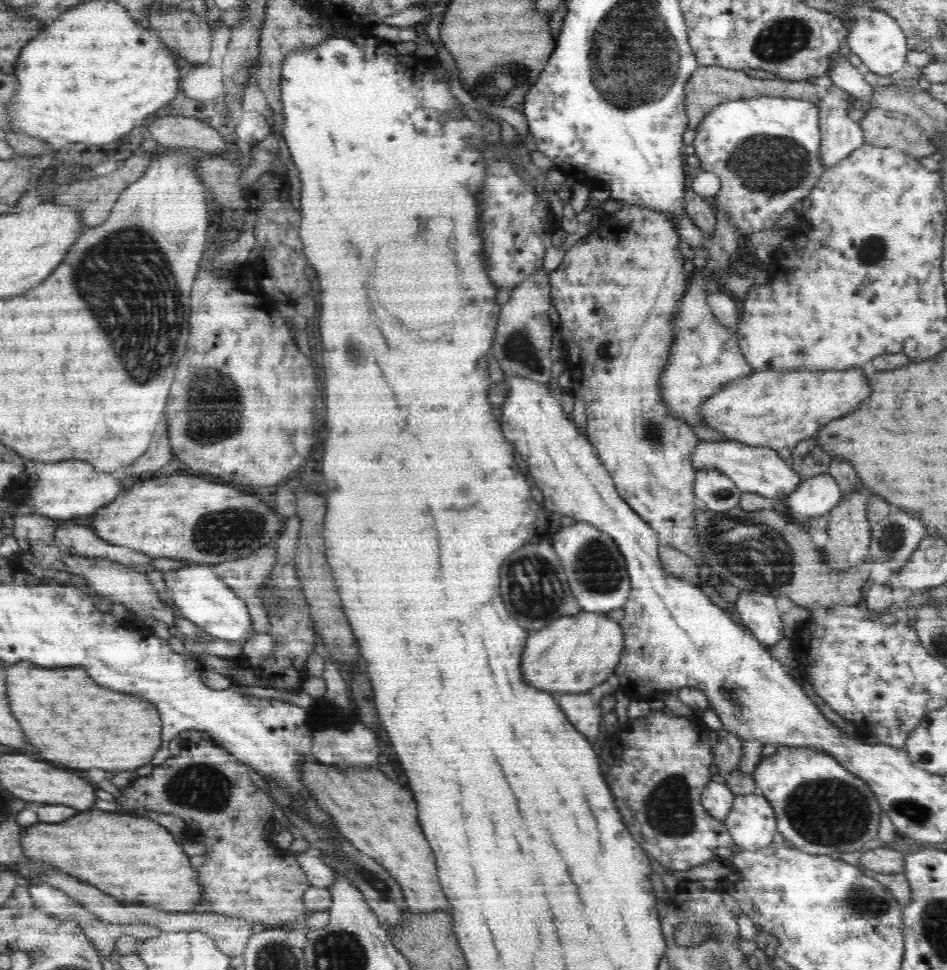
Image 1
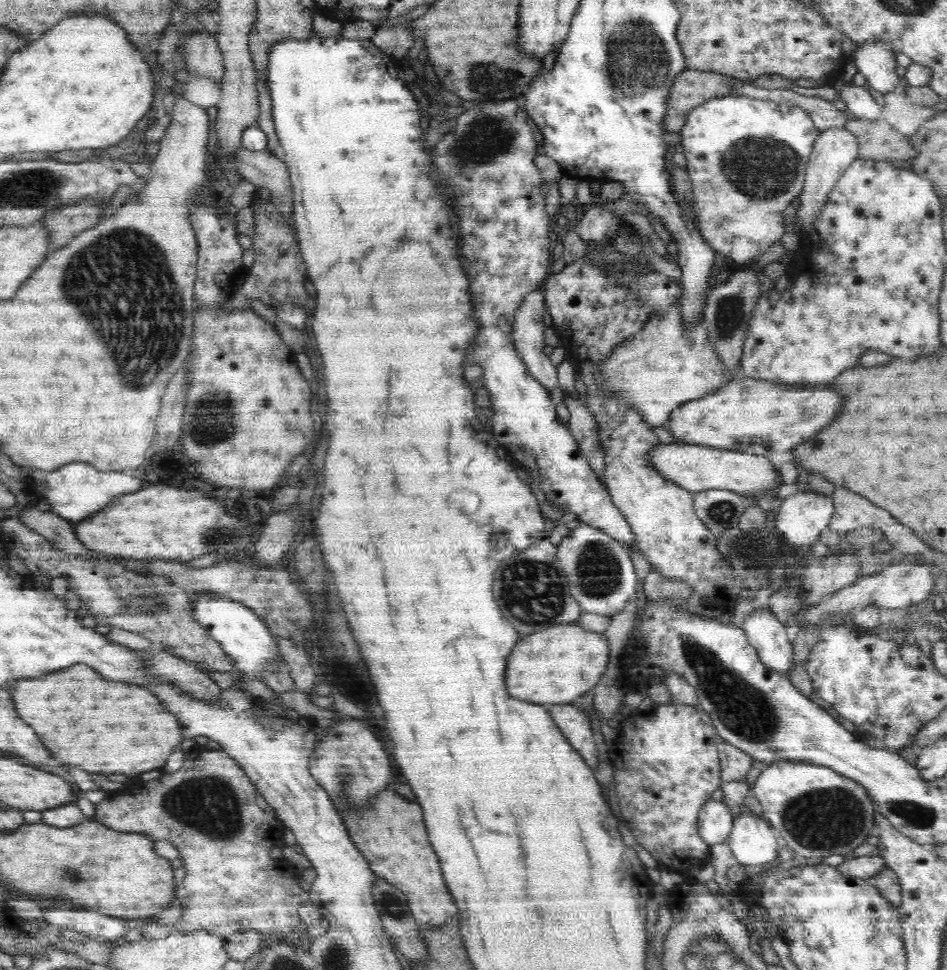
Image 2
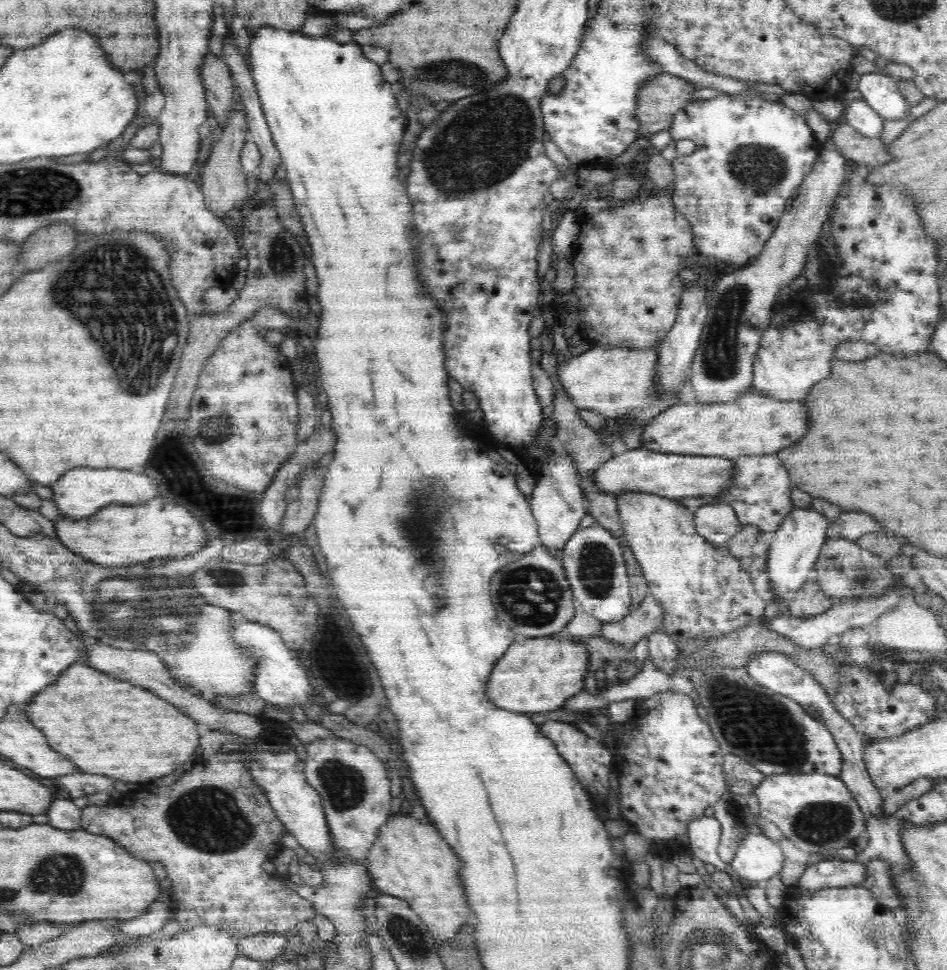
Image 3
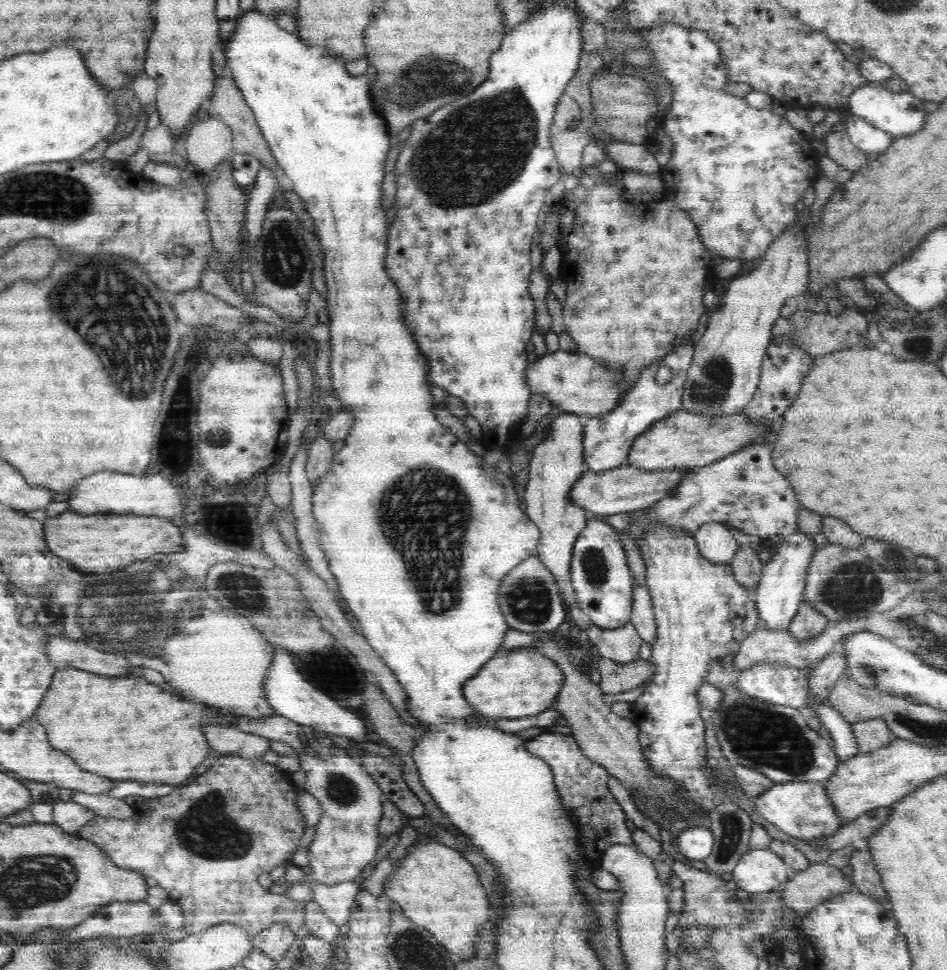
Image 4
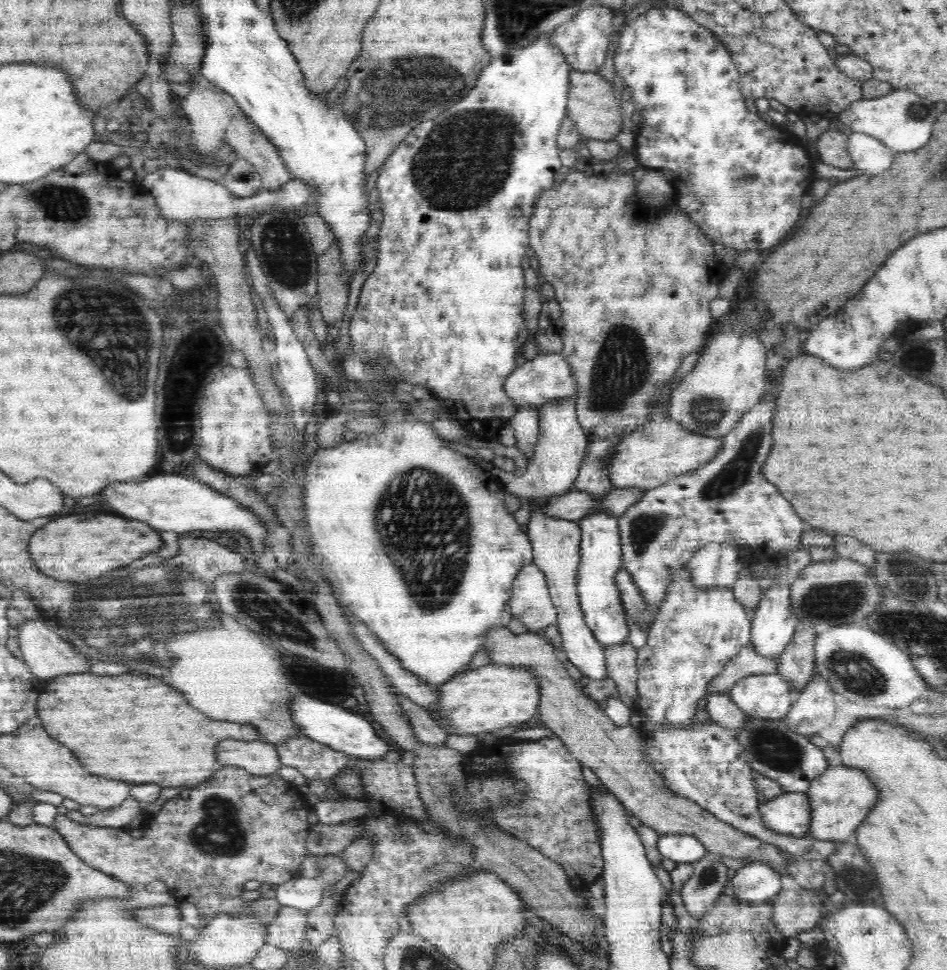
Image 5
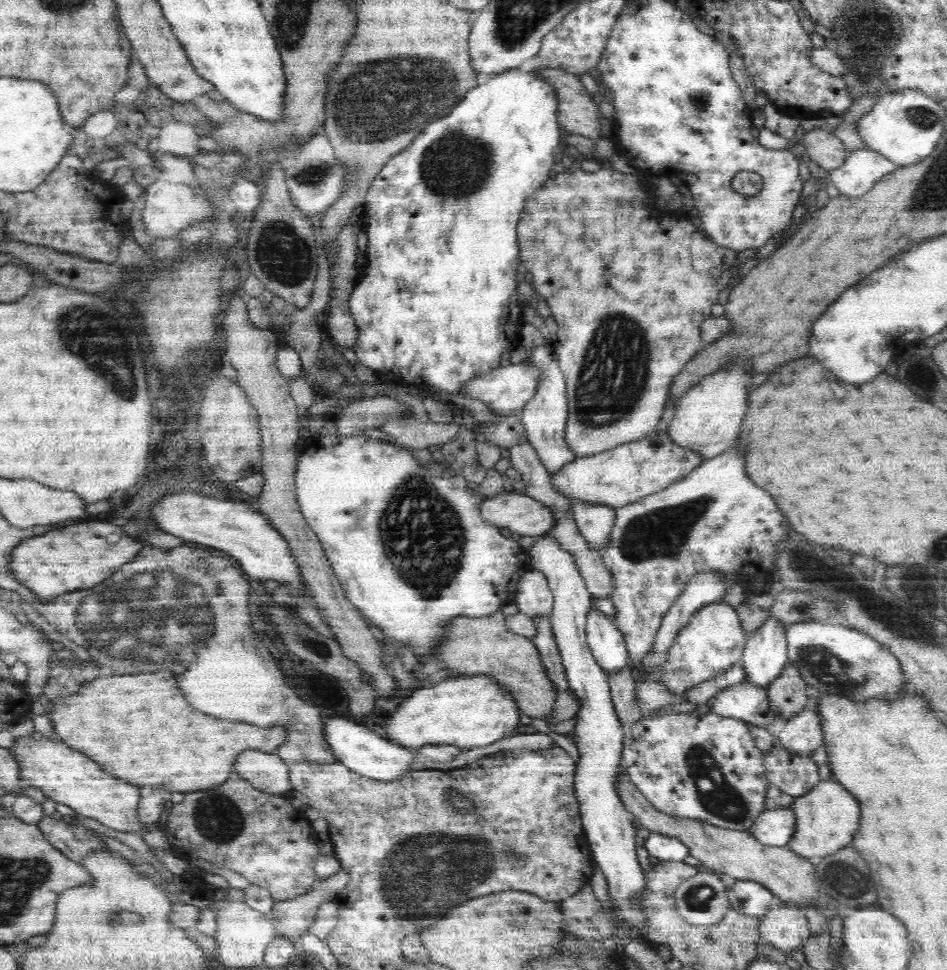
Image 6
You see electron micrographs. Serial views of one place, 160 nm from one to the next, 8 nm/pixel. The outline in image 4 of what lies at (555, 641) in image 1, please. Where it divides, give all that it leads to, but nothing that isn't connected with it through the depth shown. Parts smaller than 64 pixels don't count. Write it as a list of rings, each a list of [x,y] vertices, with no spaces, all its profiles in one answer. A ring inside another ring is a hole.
[[[536,648],[498,650],[497,655],[466,682],[464,695],[481,716],[496,719],[520,718],[534,716],[550,709],[564,683],[565,675],[561,666],[550,661],[545,654],[538,653]]]

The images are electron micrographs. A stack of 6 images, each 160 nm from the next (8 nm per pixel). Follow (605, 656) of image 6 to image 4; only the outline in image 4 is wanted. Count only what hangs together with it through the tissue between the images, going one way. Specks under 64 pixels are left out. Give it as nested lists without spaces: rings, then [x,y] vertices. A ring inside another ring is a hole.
[[[691,335],[682,338],[682,344],[676,350],[646,366],[636,384],[627,390],[614,410],[592,417],[587,423],[583,433],[583,462],[587,464],[586,471],[604,472],[627,463],[627,456],[636,437],[644,434],[657,420],[681,408],[684,383],[695,351]],[[593,516],[573,544],[570,574],[575,596],[584,614],[600,628],[620,628],[628,624],[633,609],[634,584],[621,534],[612,525]]]

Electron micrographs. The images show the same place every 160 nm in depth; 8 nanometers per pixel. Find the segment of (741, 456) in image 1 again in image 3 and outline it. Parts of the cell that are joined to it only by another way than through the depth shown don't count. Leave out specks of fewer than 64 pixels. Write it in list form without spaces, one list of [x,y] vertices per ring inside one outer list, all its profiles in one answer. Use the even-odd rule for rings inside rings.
[[[623,448],[594,471],[593,483],[597,490],[614,497],[625,491],[648,492],[654,496],[678,499],[721,494],[733,482],[736,472],[736,460],[726,456],[694,456],[685,453],[650,452],[646,448]]]

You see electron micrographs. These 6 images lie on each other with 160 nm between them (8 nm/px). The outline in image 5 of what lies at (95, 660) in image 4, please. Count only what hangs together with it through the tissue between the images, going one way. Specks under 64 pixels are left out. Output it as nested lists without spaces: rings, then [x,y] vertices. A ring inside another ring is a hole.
[[[30,619],[15,627],[17,628],[16,636],[18,636],[19,642],[19,656],[28,665],[30,673],[42,686],[56,676],[88,673],[88,670],[90,670],[90,661],[88,661],[87,656],[80,652],[74,653],[68,641],[64,641],[52,627],[46,625],[43,621]]]

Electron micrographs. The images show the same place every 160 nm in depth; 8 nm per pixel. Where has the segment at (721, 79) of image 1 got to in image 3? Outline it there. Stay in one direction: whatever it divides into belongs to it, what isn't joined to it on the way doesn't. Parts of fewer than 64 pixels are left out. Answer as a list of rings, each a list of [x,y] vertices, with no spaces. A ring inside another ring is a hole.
[[[662,73],[654,78],[648,78],[637,90],[636,113],[638,114],[635,119],[639,122],[640,136],[653,136],[660,133],[661,130],[668,130],[673,123],[674,116],[686,108],[686,105],[696,102],[692,97],[694,90],[698,90],[698,86],[681,77]]]

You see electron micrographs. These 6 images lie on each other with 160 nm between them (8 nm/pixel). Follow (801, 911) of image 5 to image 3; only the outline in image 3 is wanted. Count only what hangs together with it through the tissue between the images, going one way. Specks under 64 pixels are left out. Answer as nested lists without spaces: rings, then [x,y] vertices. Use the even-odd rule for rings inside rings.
[[[827,859],[812,863],[800,875],[796,884],[803,892],[824,888],[862,885],[866,876],[864,862]]]

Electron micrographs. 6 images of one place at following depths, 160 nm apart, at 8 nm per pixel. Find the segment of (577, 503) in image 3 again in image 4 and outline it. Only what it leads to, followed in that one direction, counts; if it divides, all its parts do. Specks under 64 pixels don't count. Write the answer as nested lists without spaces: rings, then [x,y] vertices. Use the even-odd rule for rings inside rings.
[[[563,413],[556,416],[548,427],[551,427],[550,434],[532,450],[522,505],[530,521],[538,526],[541,533],[535,555],[542,561],[542,565],[553,573],[553,579],[557,582],[558,589],[561,590],[562,601],[564,601],[566,611],[570,613],[567,623],[572,622],[574,626],[580,628],[580,632],[586,632],[590,628],[591,620],[584,614],[576,599],[571,584],[570,564],[573,556],[573,544],[579,534],[583,532],[591,516],[585,510],[581,510],[579,506],[573,506],[572,498],[569,496],[573,486],[586,472],[582,466],[584,463],[584,427],[580,423],[578,415],[574,413]]]

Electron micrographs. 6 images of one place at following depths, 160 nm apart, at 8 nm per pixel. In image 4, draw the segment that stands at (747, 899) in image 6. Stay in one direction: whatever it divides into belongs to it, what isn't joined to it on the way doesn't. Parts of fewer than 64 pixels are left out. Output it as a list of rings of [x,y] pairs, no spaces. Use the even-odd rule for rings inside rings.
[[[752,849],[740,856],[732,878],[741,892],[770,892],[781,888],[791,877],[792,869],[775,852]]]

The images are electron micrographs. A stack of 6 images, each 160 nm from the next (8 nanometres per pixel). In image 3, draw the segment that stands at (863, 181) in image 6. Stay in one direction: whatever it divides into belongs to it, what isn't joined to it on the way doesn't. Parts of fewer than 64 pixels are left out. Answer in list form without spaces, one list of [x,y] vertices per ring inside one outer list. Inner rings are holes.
[[[857,99],[846,106],[846,116],[843,122],[855,128],[866,138],[882,136],[883,119],[864,99]]]

